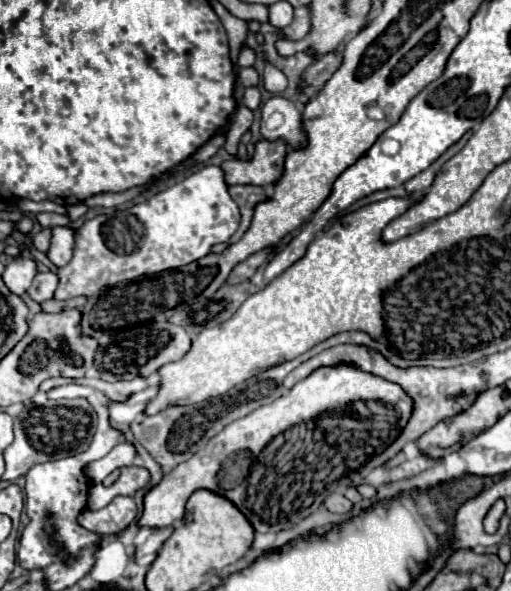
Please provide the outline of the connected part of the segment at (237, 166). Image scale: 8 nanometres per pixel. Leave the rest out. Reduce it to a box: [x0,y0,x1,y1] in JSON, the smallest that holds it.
[221,139,287,185]

